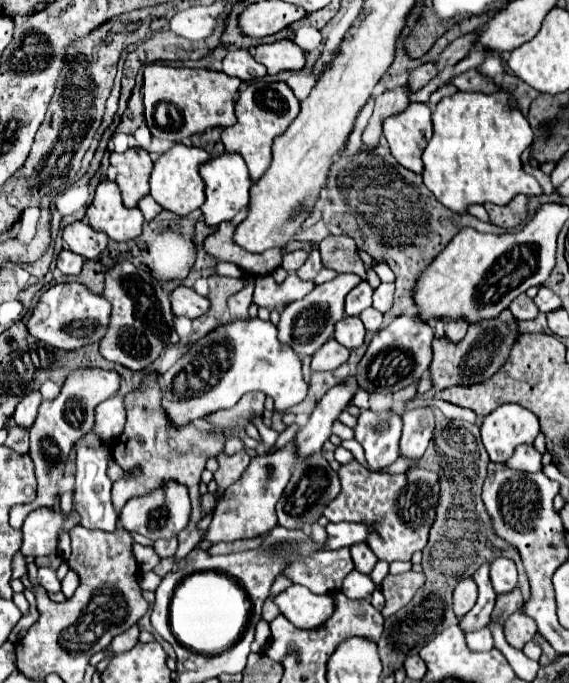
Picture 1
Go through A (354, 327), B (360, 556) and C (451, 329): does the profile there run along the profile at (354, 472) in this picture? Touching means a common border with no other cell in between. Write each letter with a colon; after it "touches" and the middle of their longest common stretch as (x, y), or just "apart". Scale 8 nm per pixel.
A: apart
B: touches (372, 550)
C: apart

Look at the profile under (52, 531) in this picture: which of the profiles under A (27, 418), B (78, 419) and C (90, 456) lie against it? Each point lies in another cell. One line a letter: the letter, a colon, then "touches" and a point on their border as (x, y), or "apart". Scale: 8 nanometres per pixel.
A: apart
B: touches (34, 509)
C: touches (78, 514)

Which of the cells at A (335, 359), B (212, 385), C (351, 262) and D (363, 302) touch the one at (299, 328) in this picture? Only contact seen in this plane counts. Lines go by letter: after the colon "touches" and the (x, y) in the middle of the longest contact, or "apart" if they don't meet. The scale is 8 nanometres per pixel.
A: touches (322, 344)
B: touches (287, 343)
C: touches (352, 272)
D: touches (347, 294)

